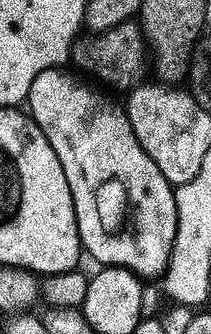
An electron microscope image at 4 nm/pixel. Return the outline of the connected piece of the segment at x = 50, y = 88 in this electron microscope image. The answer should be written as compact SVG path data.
M64 68L50 69L39 74L36 82L32 84L29 91L27 107L30 117L42 130L44 136L48 138L49 144L60 158L61 168L64 170L68 180L69 189L72 190L75 206L75 223L78 232L81 234L82 245L85 253L92 256L101 267L139 269L139 264L162 264L169 265L171 256L174 253L174 244L178 239L179 212L174 186L162 175L160 168L154 160L146 153L138 142L138 138L133 130L133 125L129 117L129 111L125 105L117 104L106 94L90 90L84 86L74 75L64 71Z

